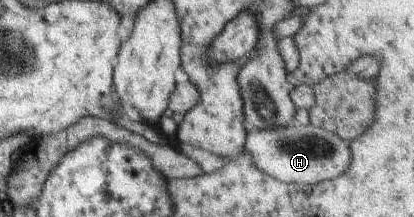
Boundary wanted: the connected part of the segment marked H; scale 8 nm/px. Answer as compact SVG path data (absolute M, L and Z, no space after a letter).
M289 124L279 128L247 128L247 140L245 140L245 154L253 158L253 164L269 174L275 180L287 184L309 185L315 188L320 182L333 180L339 174L347 172L351 162L351 150L344 140L337 134L315 128L313 125Z

